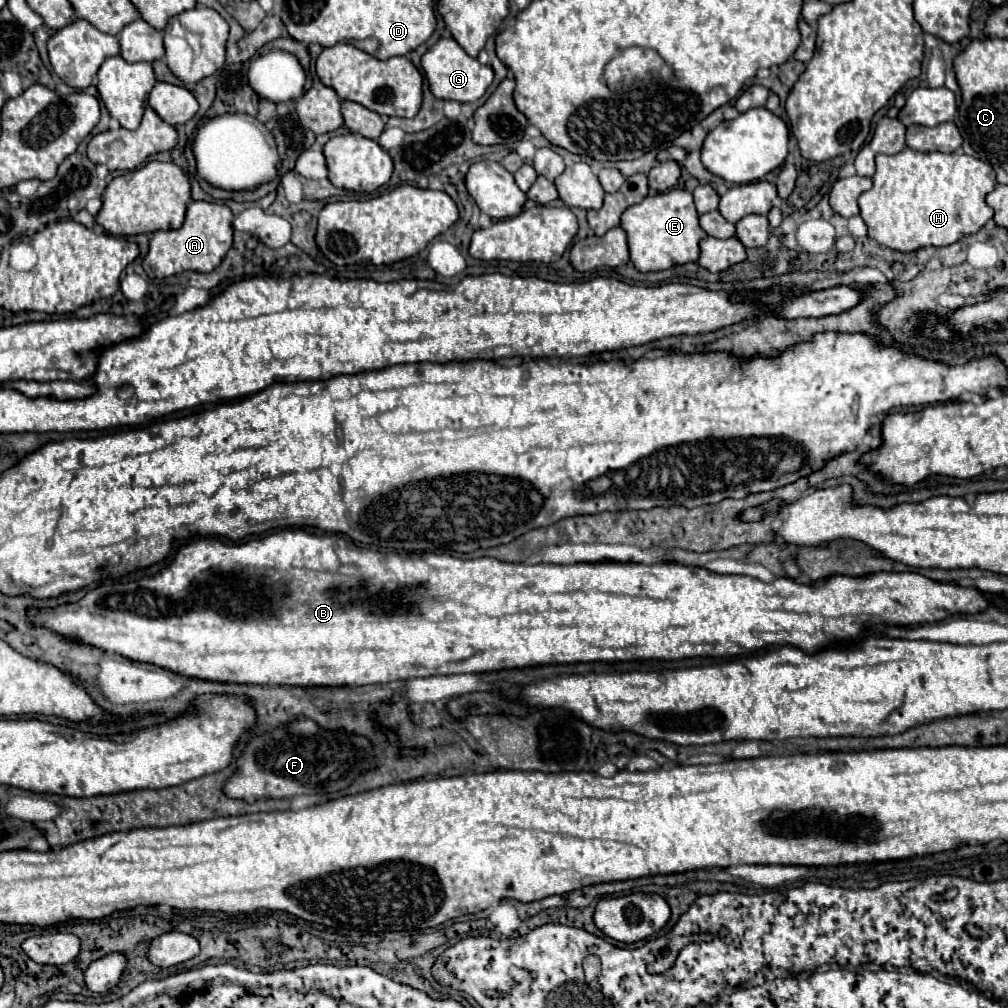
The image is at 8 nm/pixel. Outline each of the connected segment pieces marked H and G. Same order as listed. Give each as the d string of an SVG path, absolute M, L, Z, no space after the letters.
M904 148L894 156L876 156L876 174L872 176L872 190L858 198L860 216L868 226L868 236L878 244L900 252L914 252L924 246L950 246L968 234L978 232L992 216L994 210L986 204L986 194L996 186L996 174L988 162L972 158L962 152L916 152Z
M440 38L434 46L430 46L426 50L426 54L422 56L422 68L426 72L430 90L436 98L456 100L460 104L462 102L476 102L478 98L482 98L494 78L492 68L484 66L476 58L468 56L454 38Z

